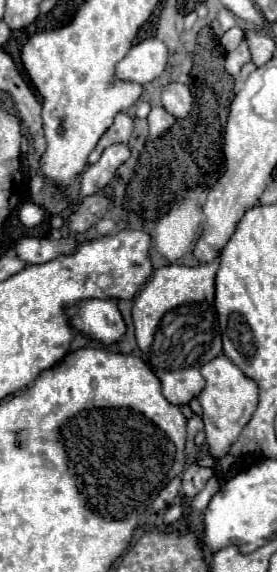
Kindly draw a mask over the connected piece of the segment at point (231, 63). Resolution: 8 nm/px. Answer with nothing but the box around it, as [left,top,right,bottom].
[225,40,251,78]

